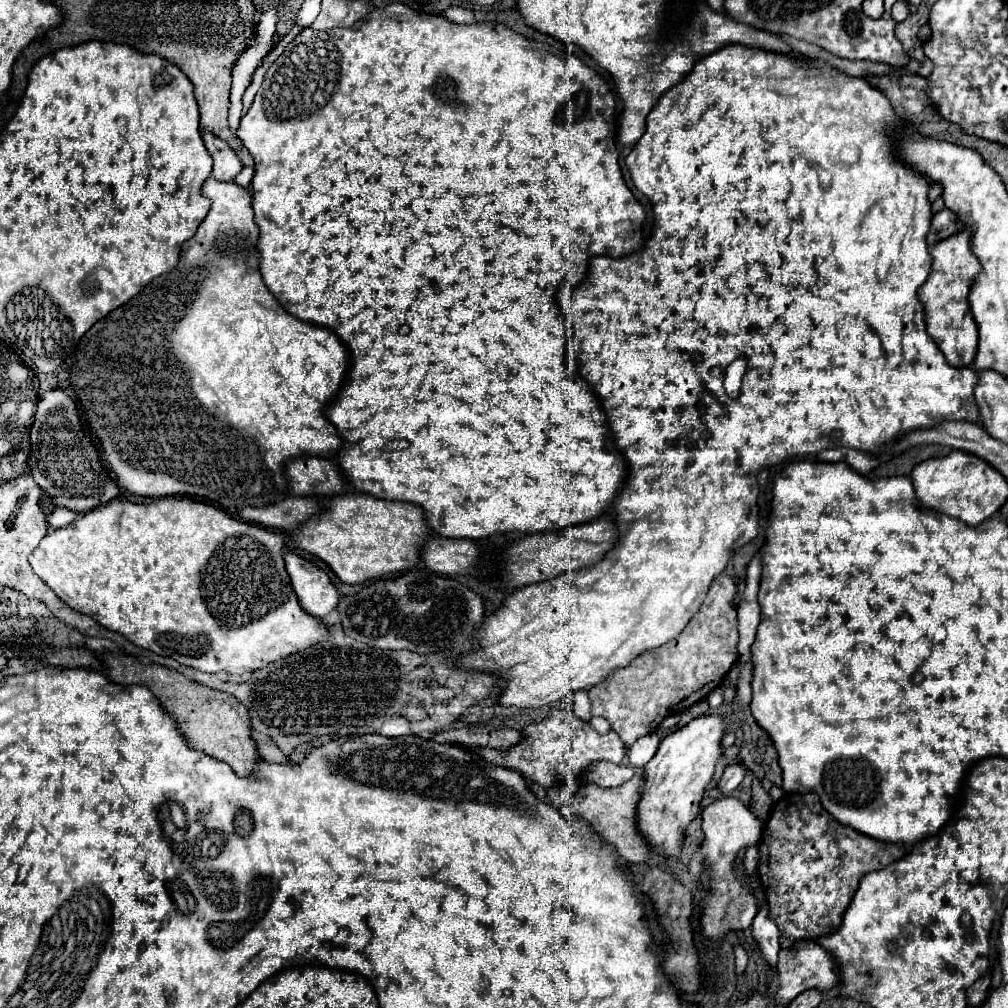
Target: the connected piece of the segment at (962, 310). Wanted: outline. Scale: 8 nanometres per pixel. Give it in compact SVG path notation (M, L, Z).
M964 229L930 247L932 273L924 283L924 289L918 291L920 301L926 309L928 335L934 339L952 367L968 367L974 361L978 347L978 327L970 311L968 293L982 267L978 257L970 249L970 237L972 233Z

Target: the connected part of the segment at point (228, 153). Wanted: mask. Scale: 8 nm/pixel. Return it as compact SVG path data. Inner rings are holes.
M202 133L204 137L204 145L210 151L212 159L214 159L214 169L212 169L212 179L216 181L228 181L234 183L236 175L242 171L242 163L236 157L236 153L218 137L214 137L212 133Z

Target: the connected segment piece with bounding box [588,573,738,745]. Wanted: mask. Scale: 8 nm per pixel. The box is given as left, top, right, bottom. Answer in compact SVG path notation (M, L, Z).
M726 573L718 575L700 611L678 637L666 645L640 653L628 667L614 671L588 689L592 715L604 717L620 739L626 745L632 745L638 737L654 733L666 715L688 709L716 689L738 661L738 615L732 605L734 593L736 585L732 577Z

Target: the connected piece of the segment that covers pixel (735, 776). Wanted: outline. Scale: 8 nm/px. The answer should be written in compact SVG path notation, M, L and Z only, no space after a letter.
M742 763L730 765L730 767L724 769L724 775L722 775L718 787L722 789L722 793L730 793L730 791L734 791L742 783L744 775L746 775L746 767Z

